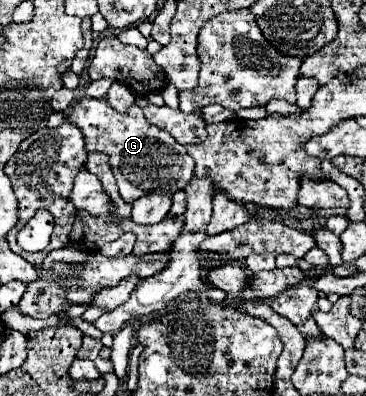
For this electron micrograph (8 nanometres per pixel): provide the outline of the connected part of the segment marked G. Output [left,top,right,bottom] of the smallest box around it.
[65,97,195,203]

